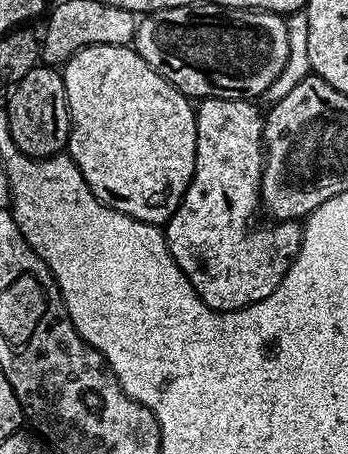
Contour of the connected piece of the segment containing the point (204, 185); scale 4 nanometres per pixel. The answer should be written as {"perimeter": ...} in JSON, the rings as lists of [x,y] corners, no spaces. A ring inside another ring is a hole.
{"perimeter":[[[205,99],[198,104],[195,113],[195,124],[197,125],[197,153],[195,154],[195,172],[191,178],[191,183],[187,191],[183,194],[181,205],[173,213],[173,217],[165,224],[165,234],[167,237],[167,248],[170,249],[175,263],[185,273],[187,280],[193,285],[195,292],[215,311],[242,311],[244,307],[268,299],[269,296],[281,285],[285,273],[293,265],[297,253],[301,249],[303,240],[303,228],[295,221],[271,221],[268,227],[255,227],[255,214],[260,214],[261,200],[259,198],[259,186],[263,183],[263,160],[265,152],[263,150],[263,124],[265,120],[264,112],[255,108],[256,104],[249,99]]]}

